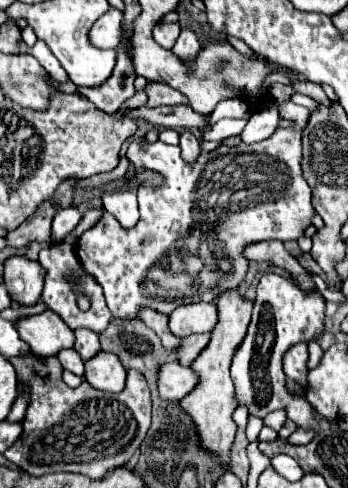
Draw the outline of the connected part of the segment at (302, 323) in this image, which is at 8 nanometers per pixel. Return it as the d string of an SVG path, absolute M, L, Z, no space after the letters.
M264 274L258 282L256 300L252 322L248 334L234 354L232 362L232 378L238 390L240 406L246 404L250 414L266 416L272 410L286 410L288 418L298 424L298 428L316 428L320 430L322 424L314 420L314 408L306 398L294 396L286 390L286 376L282 374L282 354L294 342L310 342L320 338L324 330L324 298L320 292L302 292L292 278L278 276L278 274Z

